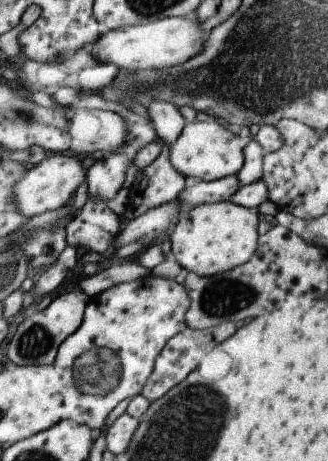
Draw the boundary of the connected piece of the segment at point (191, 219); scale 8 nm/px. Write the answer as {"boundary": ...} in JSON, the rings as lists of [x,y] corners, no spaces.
{"boundary":[[[231,201],[182,210],[178,224],[170,232],[171,253],[183,269],[199,277],[234,270],[254,256],[259,239],[257,228],[261,220],[257,209],[238,206]]]}

